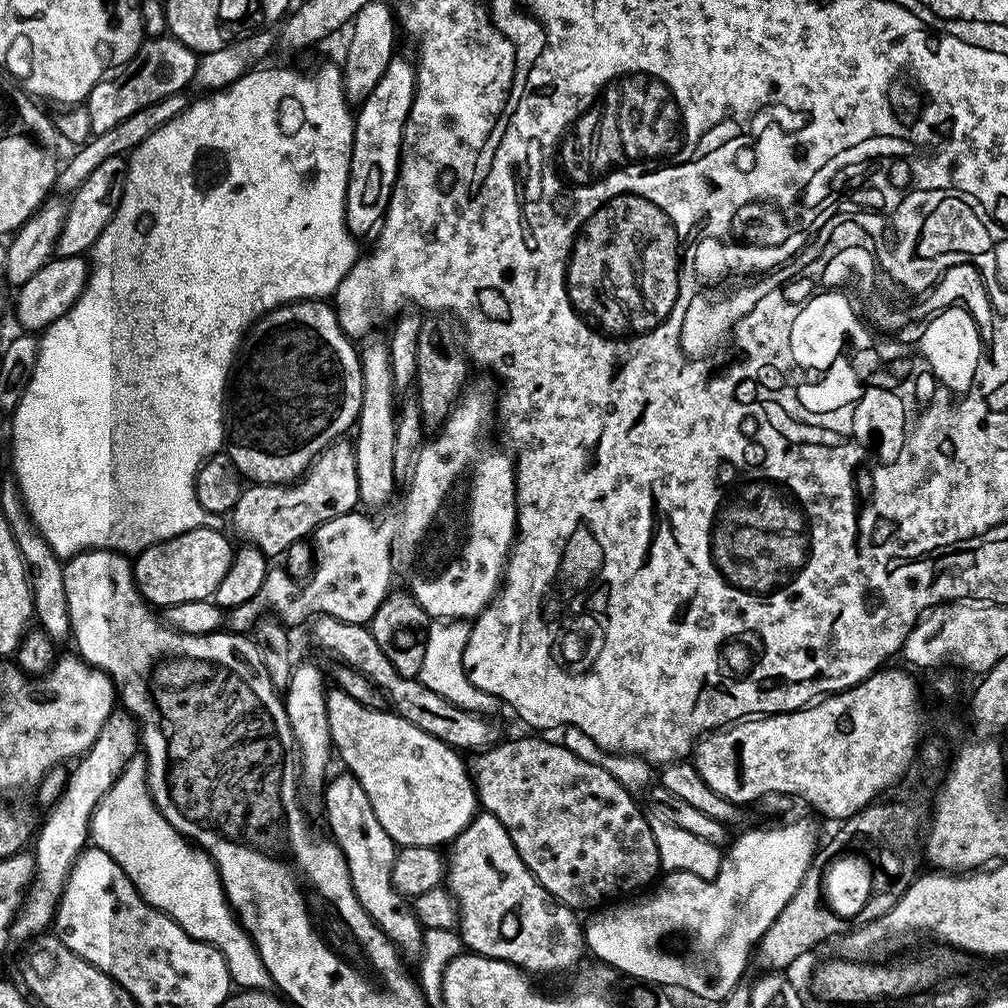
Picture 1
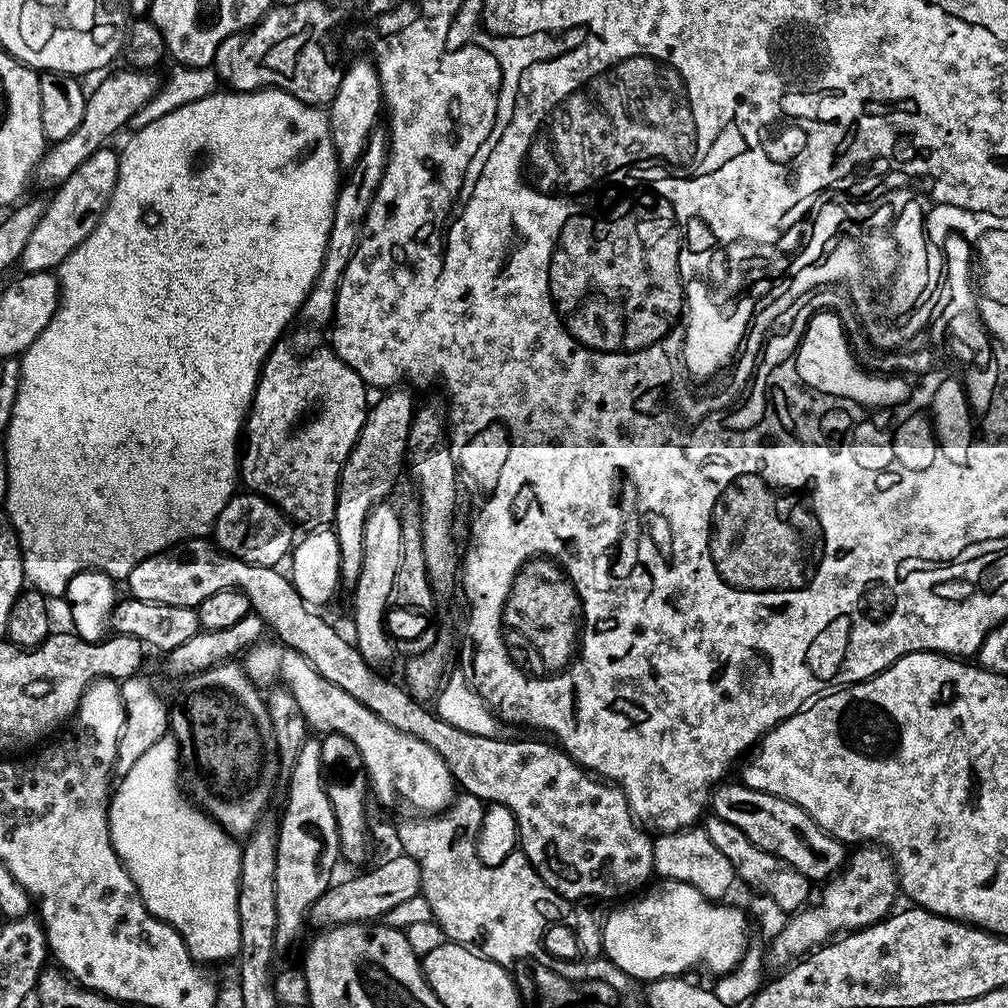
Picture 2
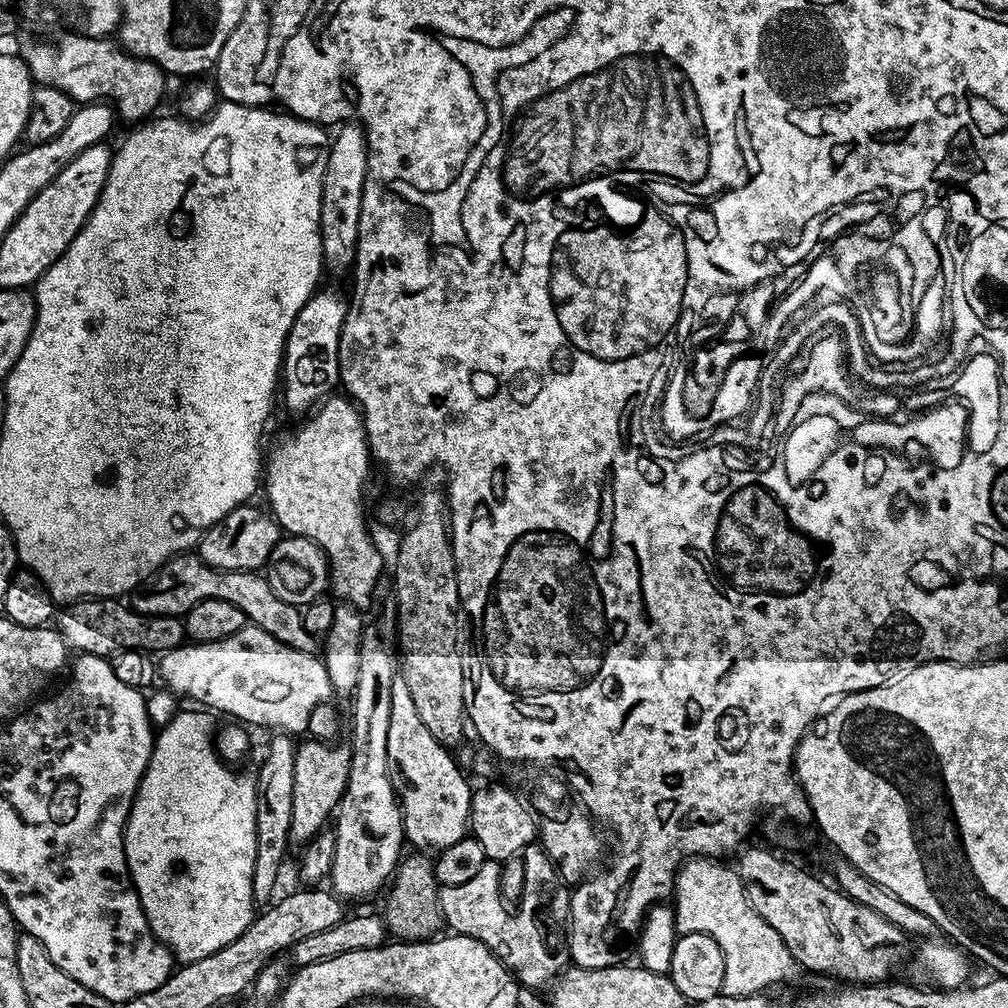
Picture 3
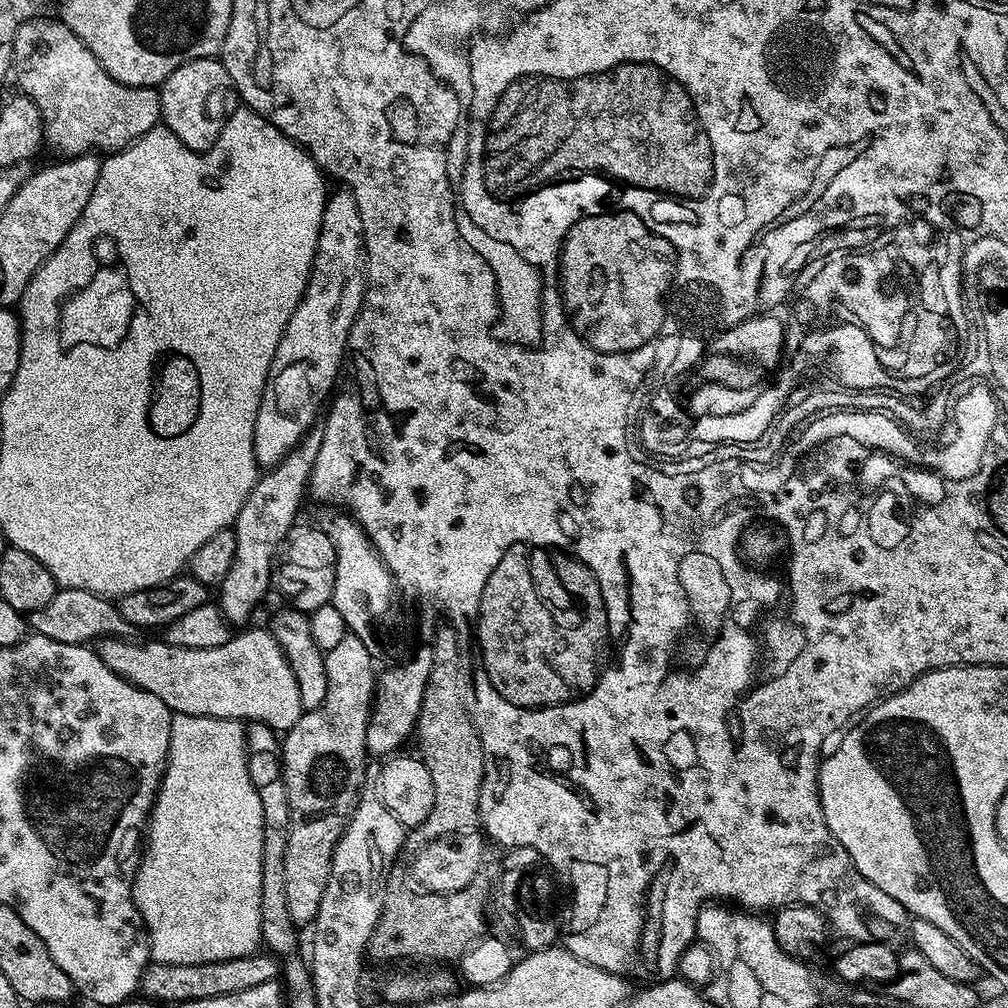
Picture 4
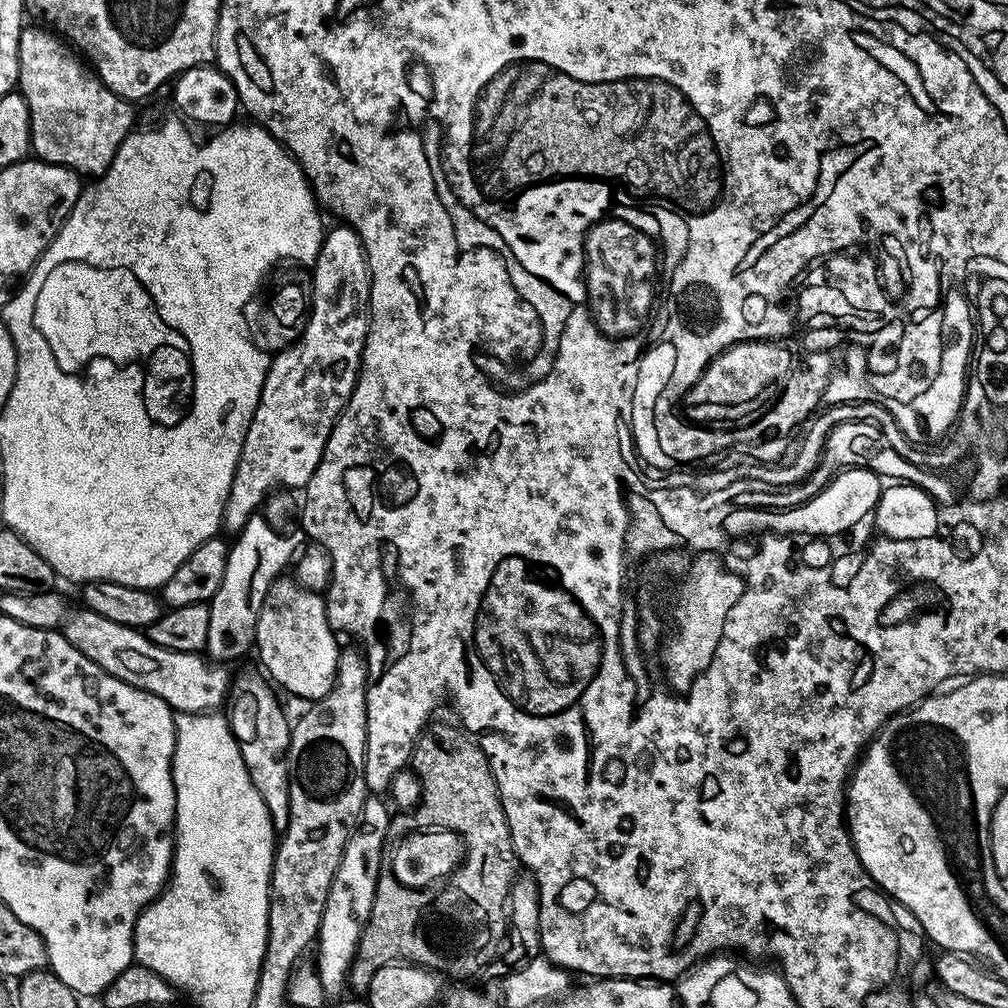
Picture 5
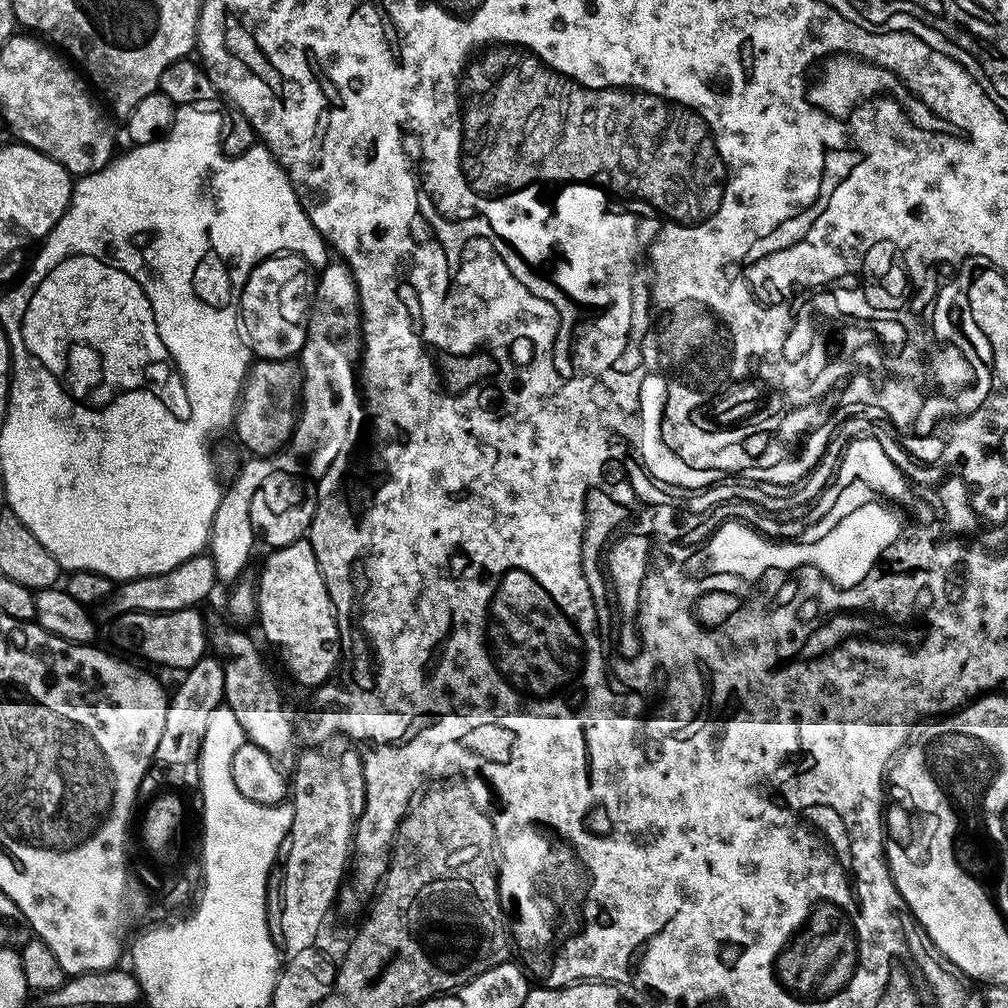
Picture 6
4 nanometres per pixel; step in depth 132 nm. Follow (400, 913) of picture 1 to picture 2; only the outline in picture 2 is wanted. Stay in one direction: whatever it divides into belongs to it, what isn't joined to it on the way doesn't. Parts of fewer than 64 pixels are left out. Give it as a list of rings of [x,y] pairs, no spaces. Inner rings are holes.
[[[329,732],[320,740],[322,746],[322,774],[326,798],[330,798],[330,810],[334,810],[334,822],[338,826],[340,855],[352,864],[360,864],[368,856],[368,806],[370,789],[368,775],[364,772],[362,754],[350,738],[337,732]]]

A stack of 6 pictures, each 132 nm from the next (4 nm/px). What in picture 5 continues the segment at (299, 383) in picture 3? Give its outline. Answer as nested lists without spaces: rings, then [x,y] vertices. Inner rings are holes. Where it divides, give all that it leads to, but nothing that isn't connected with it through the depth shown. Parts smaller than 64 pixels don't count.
[[[263,515],[252,516],[240,532],[235,533],[228,549],[226,574],[218,594],[208,604],[210,610],[210,634],[206,634],[206,656],[225,666],[231,660],[240,660],[253,651],[258,630],[258,614],[273,580],[281,575],[284,567],[293,563],[298,543],[287,531],[275,528]]]

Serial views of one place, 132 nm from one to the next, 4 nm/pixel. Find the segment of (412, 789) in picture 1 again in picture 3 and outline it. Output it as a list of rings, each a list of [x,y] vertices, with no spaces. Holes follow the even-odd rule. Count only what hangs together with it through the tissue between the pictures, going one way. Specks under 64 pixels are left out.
[[[246,626],[238,630],[238,634],[213,644],[188,642],[163,653],[158,660],[158,676],[162,684],[164,680],[163,687],[177,698],[189,696],[192,700],[201,700],[205,704],[201,705],[213,713],[225,712],[233,721],[243,722],[248,726],[257,724],[260,728],[276,728],[272,730],[279,730],[284,734],[307,733],[314,706],[327,704],[334,696],[326,666],[319,655],[294,650],[278,642],[278,638],[266,634],[266,630],[255,626]]]

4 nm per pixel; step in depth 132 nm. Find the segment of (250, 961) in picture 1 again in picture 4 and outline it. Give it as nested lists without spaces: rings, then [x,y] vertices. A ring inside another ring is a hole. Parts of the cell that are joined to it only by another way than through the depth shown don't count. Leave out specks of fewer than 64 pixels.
[[[176,714],[172,717],[172,737],[168,743],[168,763],[163,779],[166,790],[156,794],[150,819],[146,825],[146,847],[142,852],[136,880],[132,883],[132,900],[144,919],[148,931],[148,951],[158,964],[197,964],[198,962],[222,962],[230,958],[253,955],[261,947],[260,937],[260,891],[262,890],[262,842],[264,841],[264,819],[260,789],[248,773],[248,749],[244,742],[245,725],[238,720],[209,722],[203,716]]]

